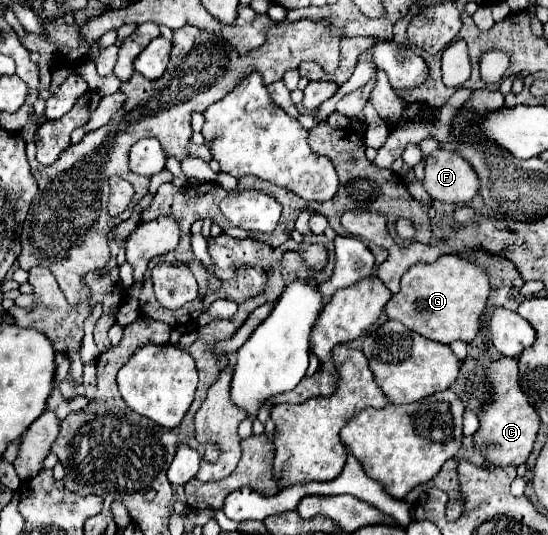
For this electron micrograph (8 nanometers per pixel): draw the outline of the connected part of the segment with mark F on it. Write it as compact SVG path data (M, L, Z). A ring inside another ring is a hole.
M435 150L425 160L423 188L433 200L441 202L469 202L479 192L479 178L475 170L455 152Z

